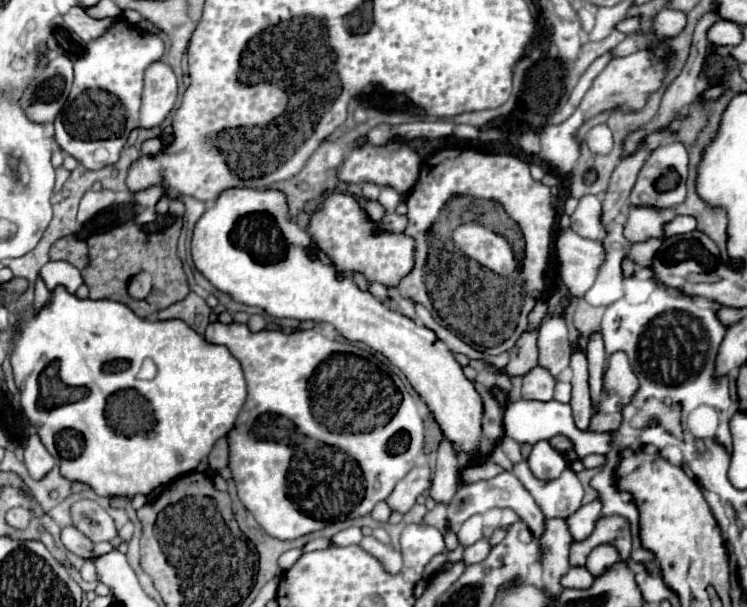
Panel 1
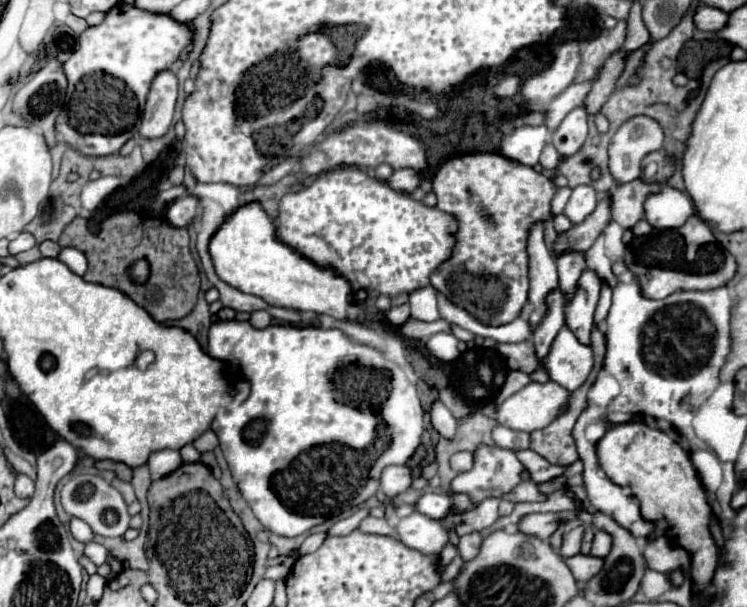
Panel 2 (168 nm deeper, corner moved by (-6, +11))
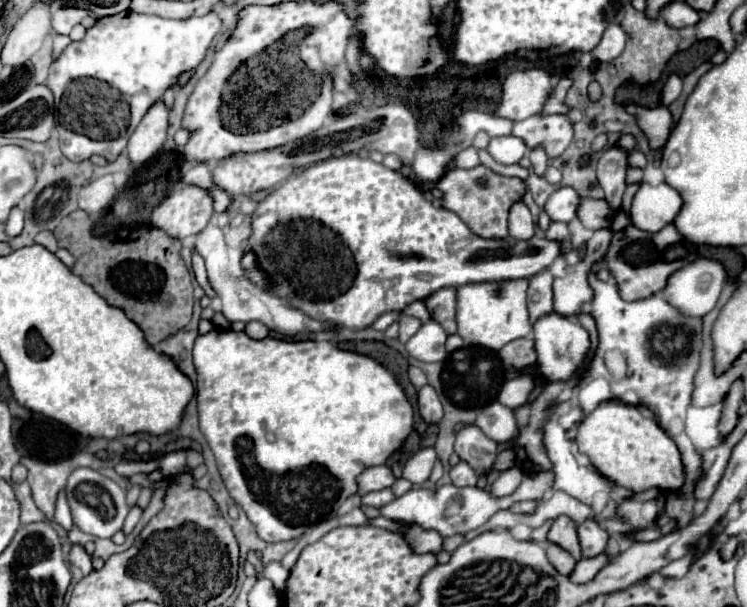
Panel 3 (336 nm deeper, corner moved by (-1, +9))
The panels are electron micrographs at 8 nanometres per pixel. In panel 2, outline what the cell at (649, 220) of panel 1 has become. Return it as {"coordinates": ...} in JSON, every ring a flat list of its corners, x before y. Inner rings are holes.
{"coordinates":[[632,180,628,184,620,184,612,190,612,220,616,220,622,228,634,228,636,222,644,218,644,200,646,196,660,192,662,186,652,182]]}

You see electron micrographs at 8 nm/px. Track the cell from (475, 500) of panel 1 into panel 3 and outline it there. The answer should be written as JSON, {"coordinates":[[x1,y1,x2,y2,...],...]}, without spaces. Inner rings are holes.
{"coordinates":[[465,424,457,432,455,452,475,470,489,470,497,458,497,442,487,438,479,426]]}

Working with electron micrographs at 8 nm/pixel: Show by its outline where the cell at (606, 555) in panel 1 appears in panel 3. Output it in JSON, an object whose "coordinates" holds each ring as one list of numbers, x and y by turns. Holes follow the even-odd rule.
{"coordinates":[[591,518,581,522,581,524,577,524,577,536,579,536,579,542,581,542,583,558,591,558,591,556,601,554,605,550,605,546,607,546,607,540,609,540,607,530,603,530]]}

